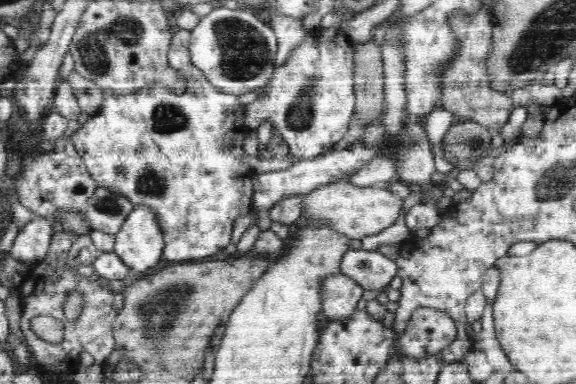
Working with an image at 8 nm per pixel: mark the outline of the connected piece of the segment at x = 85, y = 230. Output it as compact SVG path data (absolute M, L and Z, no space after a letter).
M57 207L50 215L44 217L50 224L51 235L71 237L71 244L78 238L90 236L94 232L93 225L83 209Z

